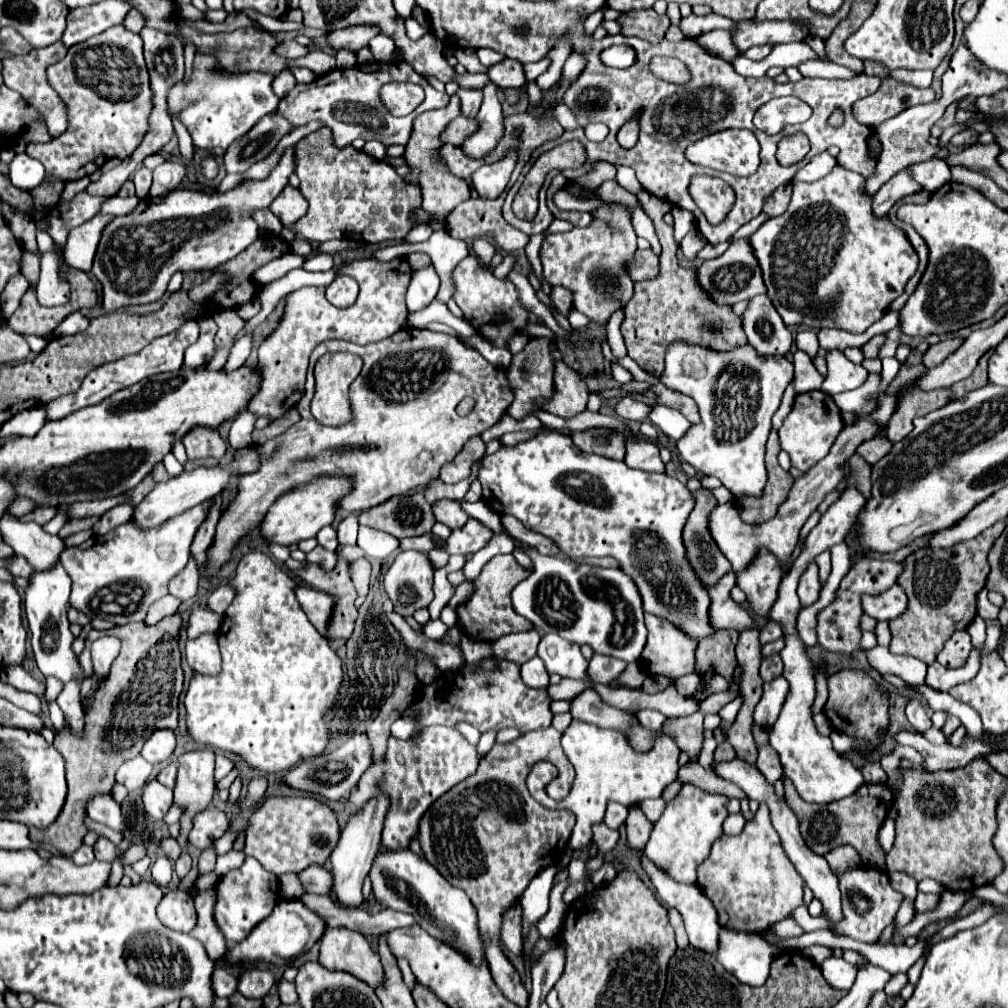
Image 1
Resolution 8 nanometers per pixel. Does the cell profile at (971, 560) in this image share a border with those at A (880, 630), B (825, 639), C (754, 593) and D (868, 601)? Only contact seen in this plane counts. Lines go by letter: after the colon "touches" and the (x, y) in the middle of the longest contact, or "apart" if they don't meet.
A: touches (890, 633)
B: touches (899, 571)
C: apart
D: touches (906, 602)

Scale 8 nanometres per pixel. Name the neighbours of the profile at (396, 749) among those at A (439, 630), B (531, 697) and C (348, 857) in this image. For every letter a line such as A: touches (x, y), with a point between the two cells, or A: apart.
A: apart
B: touches (429, 727)
C: touches (383, 815)

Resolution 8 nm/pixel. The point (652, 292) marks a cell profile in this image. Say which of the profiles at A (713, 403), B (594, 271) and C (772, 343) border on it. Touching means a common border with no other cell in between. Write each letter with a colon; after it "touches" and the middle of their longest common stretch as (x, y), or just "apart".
A: touches (697, 344)
B: touches (632, 295)
C: touches (742, 330)

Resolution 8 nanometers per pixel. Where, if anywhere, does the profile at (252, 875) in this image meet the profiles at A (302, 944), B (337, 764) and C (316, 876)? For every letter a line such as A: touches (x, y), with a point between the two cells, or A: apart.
A: touches (255, 927)
B: apart
C: apart

